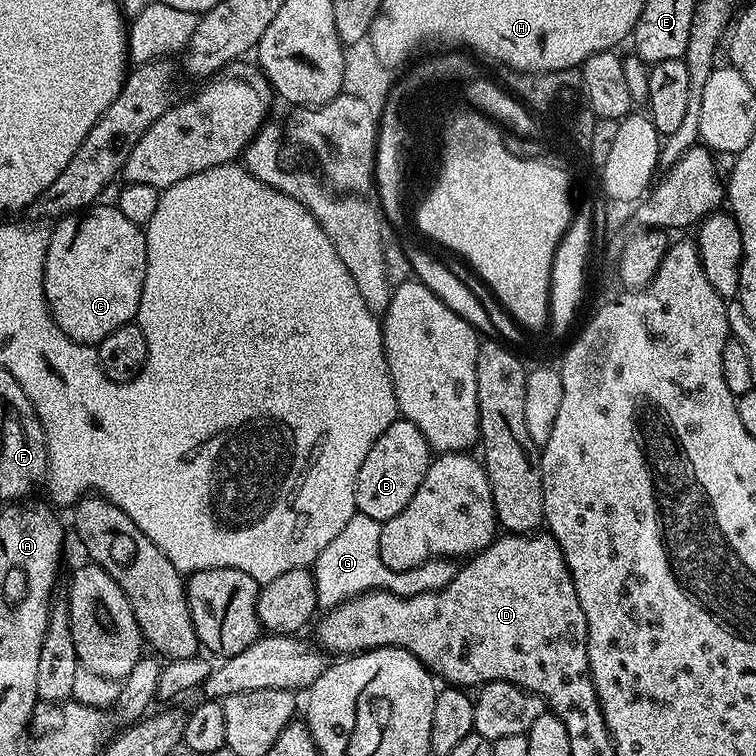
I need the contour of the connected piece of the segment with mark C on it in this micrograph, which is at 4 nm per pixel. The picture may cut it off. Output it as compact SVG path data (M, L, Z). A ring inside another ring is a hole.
M104 203L59 217L55 221L56 229L51 229L48 238L44 263L44 297L48 300L53 320L71 340L93 346L99 345L106 334L118 330L118 326L135 321L148 261L148 237L145 229L130 222L130 218L126 218L126 214L122 214L122 210L111 203Z

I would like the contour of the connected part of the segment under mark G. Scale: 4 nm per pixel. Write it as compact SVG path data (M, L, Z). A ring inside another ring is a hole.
M359 514L352 516L346 526L329 542L326 550L318 554L310 571L318 590L318 605L327 610L338 606L352 596L360 596L363 592L393 592L399 596L417 596L427 592L437 592L450 582L454 582L456 569L455 559L446 556L435 556L433 560L414 566L410 570L395 572L382 562L380 549L374 543L374 522L369 516Z

